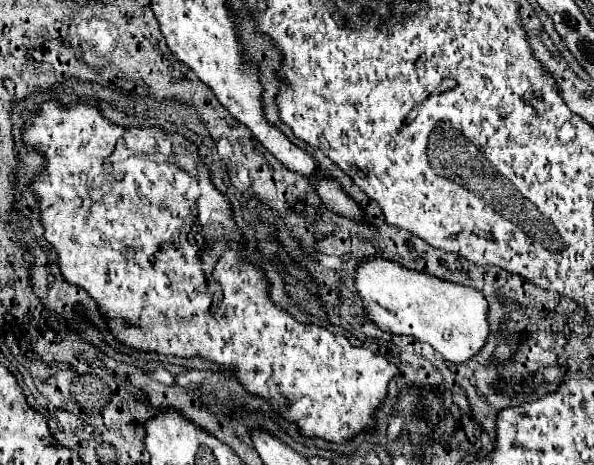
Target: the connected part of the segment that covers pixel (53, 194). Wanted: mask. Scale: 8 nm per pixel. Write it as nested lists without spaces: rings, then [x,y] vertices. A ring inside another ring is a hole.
[[[55,102],[41,104],[41,110],[37,116],[33,116],[29,122],[25,122],[23,128],[23,142],[27,148],[37,148],[45,154],[47,164],[43,174],[33,182],[35,196],[41,208],[41,224],[45,228],[47,242],[57,250],[59,254],[59,268],[63,278],[69,284],[85,288],[97,302],[99,310],[109,318],[111,330],[117,334],[117,340],[121,340],[127,346],[141,348],[141,350],[157,350],[161,354],[177,354],[177,356],[195,356],[201,354],[225,368],[235,368],[239,374],[239,380],[245,384],[245,388],[253,394],[259,394],[267,400],[271,400],[271,406],[285,416],[287,420],[293,420],[303,436],[317,436],[325,438],[329,442],[347,442],[357,432],[365,430],[367,426],[373,426],[371,414],[379,406],[379,402],[387,394],[389,380],[399,372],[393,364],[389,364],[383,356],[373,354],[365,348],[355,348],[349,344],[345,336],[335,336],[325,328],[313,326],[313,324],[299,324],[293,320],[285,310],[275,306],[267,296],[267,280],[263,272],[255,270],[253,266],[245,264],[241,260],[243,250],[239,240],[243,240],[241,232],[237,230],[235,222],[231,220],[231,206],[227,198],[213,188],[209,182],[209,172],[201,164],[197,156],[197,148],[187,142],[181,134],[163,134],[161,130],[149,130],[149,128],[137,128],[137,130],[125,130],[121,126],[113,126],[107,120],[101,118],[99,110],[93,106],[77,104],[73,108],[61,108]],[[207,246],[207,252],[211,252],[211,266],[201,266],[199,262],[199,250]]]

